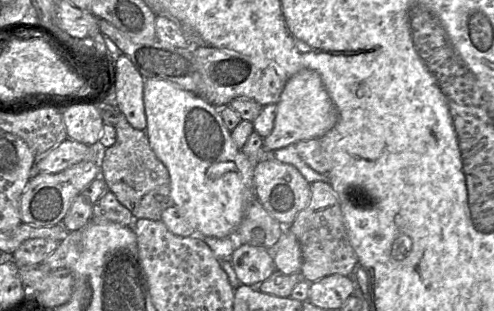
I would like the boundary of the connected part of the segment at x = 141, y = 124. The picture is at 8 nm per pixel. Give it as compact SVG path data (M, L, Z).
M123 54L115 58L110 74L114 88L114 106L134 129L145 131L144 78Z

